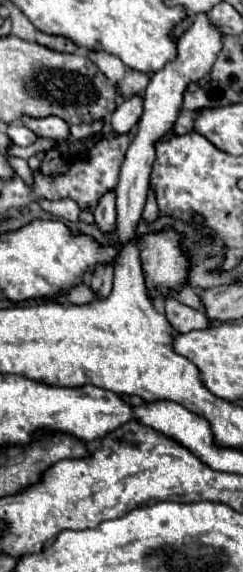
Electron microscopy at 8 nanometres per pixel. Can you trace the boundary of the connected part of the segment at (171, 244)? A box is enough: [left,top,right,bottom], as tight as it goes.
[137,228,189,290]

